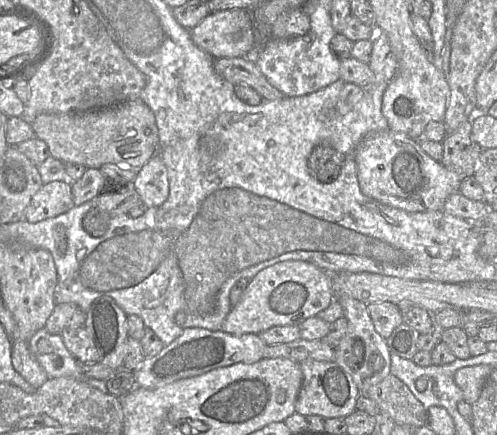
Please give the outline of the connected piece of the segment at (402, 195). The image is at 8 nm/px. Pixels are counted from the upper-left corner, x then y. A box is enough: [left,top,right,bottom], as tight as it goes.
[353,129,462,212]

